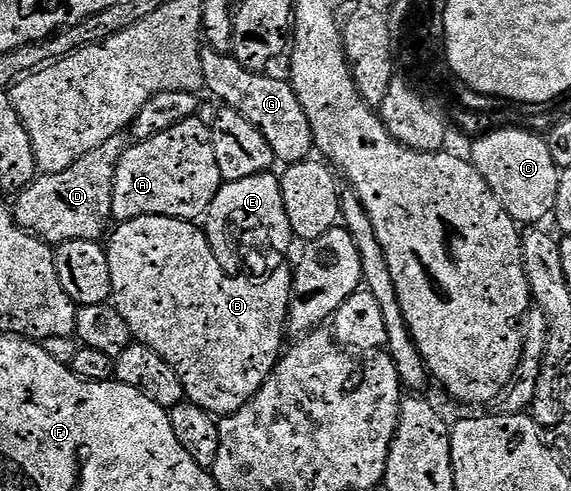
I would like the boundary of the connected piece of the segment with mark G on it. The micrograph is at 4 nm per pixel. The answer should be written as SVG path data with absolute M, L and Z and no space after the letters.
M209 45L201 46L200 61L207 92L216 95L227 108L238 110L244 118L258 126L274 151L277 162L283 162L284 165L296 164L307 160L313 154L315 137L305 109L289 80L247 69L238 63L233 54Z

